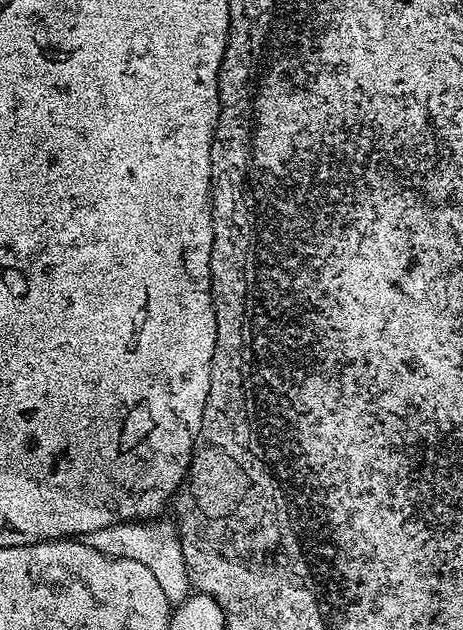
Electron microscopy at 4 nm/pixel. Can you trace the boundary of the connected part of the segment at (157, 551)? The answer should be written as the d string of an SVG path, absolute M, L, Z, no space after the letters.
M159 521L114 523L105 529L97 529L89 533L85 536L85 541L102 555L110 555L112 559L128 559L145 565L145 569L149 569L149 573L153 573L153 577L157 577L157 581L163 586L167 602L178 605L192 590L191 578L185 569L185 557L181 553L179 533L174 522L155 522Z

